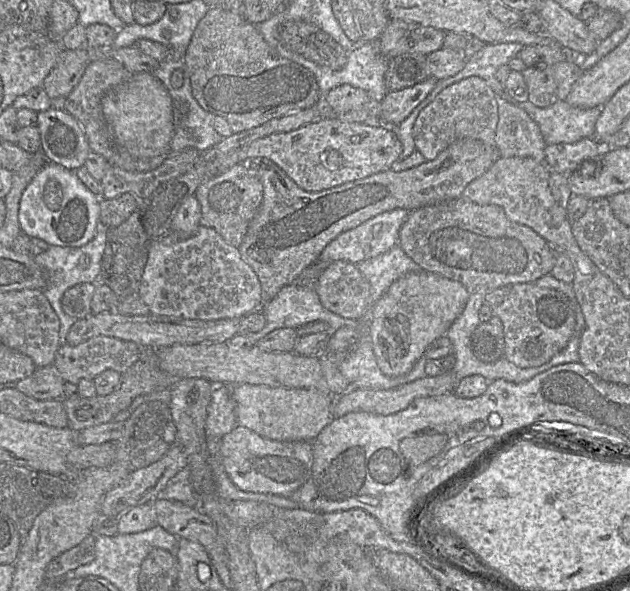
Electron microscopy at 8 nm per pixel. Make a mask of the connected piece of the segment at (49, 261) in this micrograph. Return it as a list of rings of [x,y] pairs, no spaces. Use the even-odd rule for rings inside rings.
[[[99,221],[97,223],[95,236],[87,244],[81,247],[50,246],[45,252],[33,257],[35,263],[42,267],[48,274],[48,283],[42,292],[60,320],[59,346],[67,343],[69,330],[74,322],[78,320],[64,313],[61,307],[61,298],[67,289],[77,284],[95,283],[97,285],[99,283],[101,260],[105,249],[108,229],[105,224]],[[81,255],[86,255],[90,258],[90,265],[86,269],[80,269],[78,266],[78,260]]]

